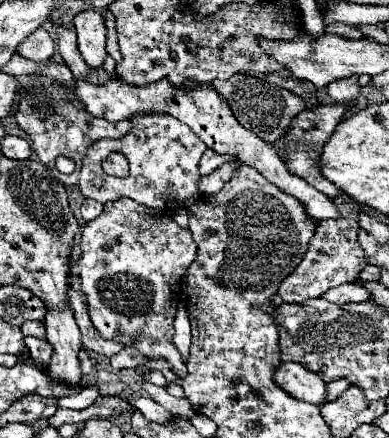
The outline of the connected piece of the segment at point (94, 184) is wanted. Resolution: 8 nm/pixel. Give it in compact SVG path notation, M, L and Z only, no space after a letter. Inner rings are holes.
M137 114L137 118L129 118L133 122L133 130L125 134L125 138L109 138L101 142L93 142L89 146L81 176L79 176L79 192L85 198L93 198L101 204L113 202L117 198L131 198L143 206L149 208L187 208L189 204L197 202L201 198L199 192L199 160L207 146L185 126L183 122L177 122L173 116L167 114ZM119 150L127 156L131 164L129 178L115 178L103 172L101 162L113 152Z

